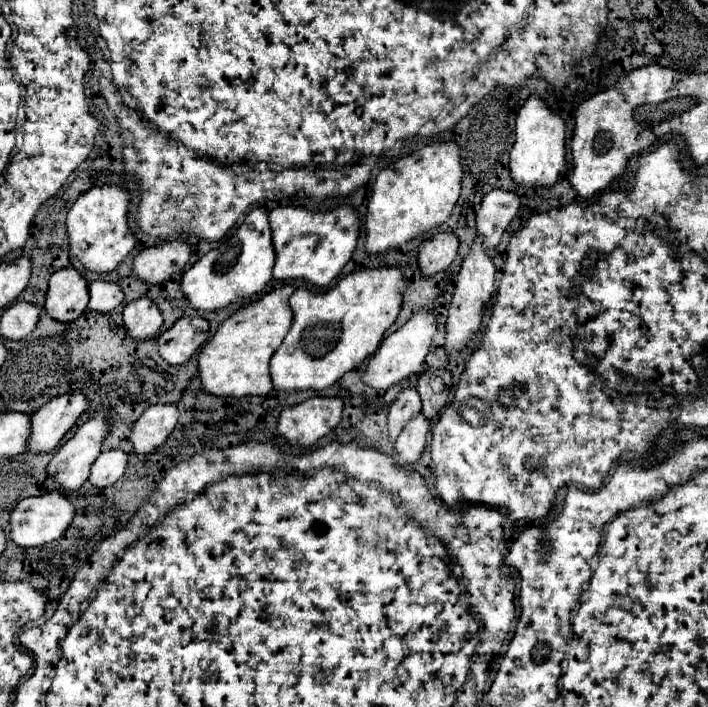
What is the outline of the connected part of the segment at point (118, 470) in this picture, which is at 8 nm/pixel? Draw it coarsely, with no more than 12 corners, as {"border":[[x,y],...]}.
{"border":[[124,450],[102,452],[92,464],[88,482],[108,488],[128,466]]}

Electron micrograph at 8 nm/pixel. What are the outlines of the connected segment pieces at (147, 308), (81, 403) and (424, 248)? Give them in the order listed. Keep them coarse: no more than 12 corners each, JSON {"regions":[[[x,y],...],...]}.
{"regions":[[[150,298],[124,306],[124,328],[136,340],[156,336],[162,312]],[[68,392],[32,414],[28,450],[56,450],[88,410],[82,392]],[[452,232],[420,244],[418,266],[432,276],[450,266],[458,250]]]}

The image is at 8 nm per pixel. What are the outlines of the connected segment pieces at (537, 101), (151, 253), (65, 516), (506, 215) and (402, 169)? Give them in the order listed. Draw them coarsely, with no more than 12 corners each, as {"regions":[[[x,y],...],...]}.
{"regions":[[[538,94],[516,116],[510,174],[552,186],[566,124]],[[184,240],[144,248],[134,272],[160,284],[184,270],[192,250]],[[58,490],[24,498],[10,514],[18,546],[58,540],[74,502]],[[494,188],[476,214],[484,250],[496,248],[520,208],[516,192]],[[456,140],[380,170],[366,250],[446,222],[460,196]]]}

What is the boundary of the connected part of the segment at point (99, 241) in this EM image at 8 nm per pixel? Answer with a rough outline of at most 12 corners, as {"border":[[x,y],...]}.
{"border":[[130,192],[80,194],[66,218],[72,254],[112,272],[136,246]]}

